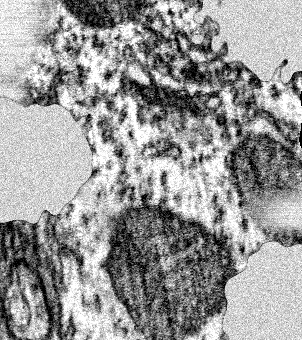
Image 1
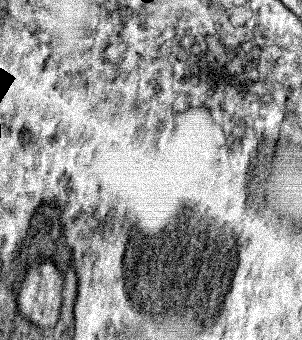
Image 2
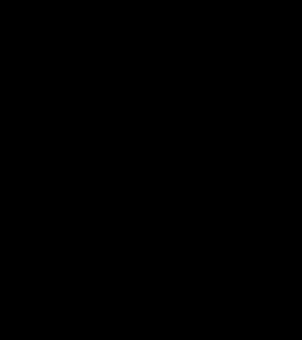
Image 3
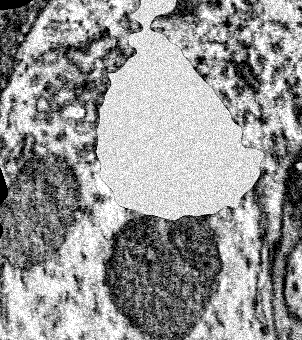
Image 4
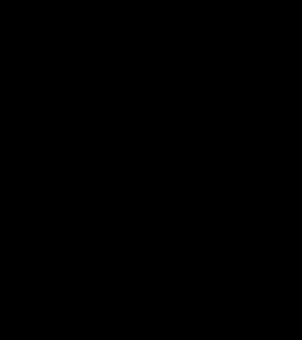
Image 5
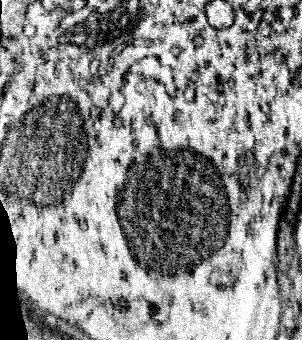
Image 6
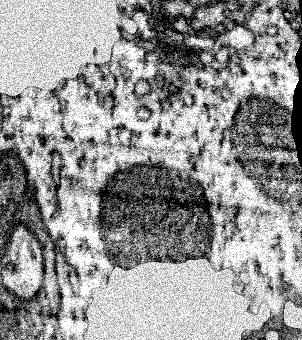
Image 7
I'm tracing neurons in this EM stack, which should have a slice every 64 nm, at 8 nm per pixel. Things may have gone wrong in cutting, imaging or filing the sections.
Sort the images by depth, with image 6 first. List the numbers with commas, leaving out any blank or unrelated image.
6, 2, 7, 4, 1

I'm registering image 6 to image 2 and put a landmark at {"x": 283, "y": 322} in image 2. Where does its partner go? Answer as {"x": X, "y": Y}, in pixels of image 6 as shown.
{"x": 68, "y": 269}

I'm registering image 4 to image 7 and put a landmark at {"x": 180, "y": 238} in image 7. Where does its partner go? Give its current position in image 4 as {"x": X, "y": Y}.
{"x": 147, "y": 279}

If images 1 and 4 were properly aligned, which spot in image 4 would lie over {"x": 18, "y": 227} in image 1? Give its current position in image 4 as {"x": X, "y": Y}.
{"x": 296, "y": 208}

